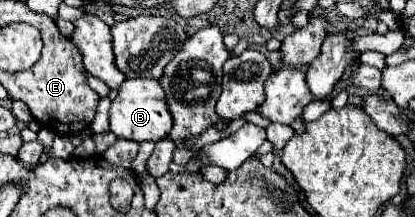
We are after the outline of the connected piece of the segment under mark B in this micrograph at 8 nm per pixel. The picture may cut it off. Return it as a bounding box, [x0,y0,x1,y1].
[109,77,173,142]

